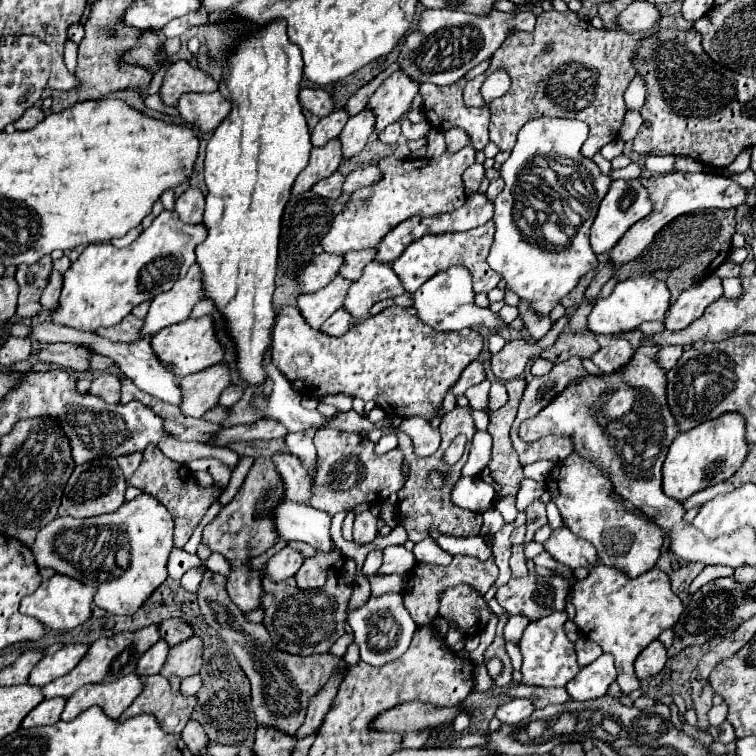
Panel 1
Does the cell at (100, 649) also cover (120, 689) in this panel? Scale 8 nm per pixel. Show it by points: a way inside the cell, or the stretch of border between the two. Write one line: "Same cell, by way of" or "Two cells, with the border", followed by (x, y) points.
Two cells, with the border (66, 699), (73, 696), (84, 685), (115, 682), (115, 680), (124, 678), (127, 674), (136, 673)

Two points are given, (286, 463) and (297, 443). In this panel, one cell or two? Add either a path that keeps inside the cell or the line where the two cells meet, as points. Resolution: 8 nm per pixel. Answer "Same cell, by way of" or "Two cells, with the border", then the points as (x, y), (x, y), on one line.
Two cells, with the border (288, 451), (290, 453), (296, 454), (300, 458), (302, 467), (305, 469), (305, 472), (307, 472), (309, 476), (314, 477)

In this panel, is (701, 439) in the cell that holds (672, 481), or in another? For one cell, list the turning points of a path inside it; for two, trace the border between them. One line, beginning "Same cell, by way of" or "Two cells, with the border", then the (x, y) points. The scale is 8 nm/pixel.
Same cell, by way of (675, 485)

